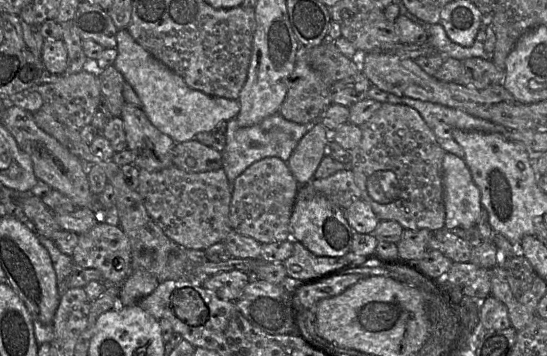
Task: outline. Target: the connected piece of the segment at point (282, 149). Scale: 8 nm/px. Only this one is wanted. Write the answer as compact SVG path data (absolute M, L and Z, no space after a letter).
M278 112L266 117L261 122L240 127L236 119L227 122L225 146L222 150L222 168L226 174L230 192L235 179L251 164L266 157L276 157L287 161L300 139L309 130L311 124L298 124L282 117Z

